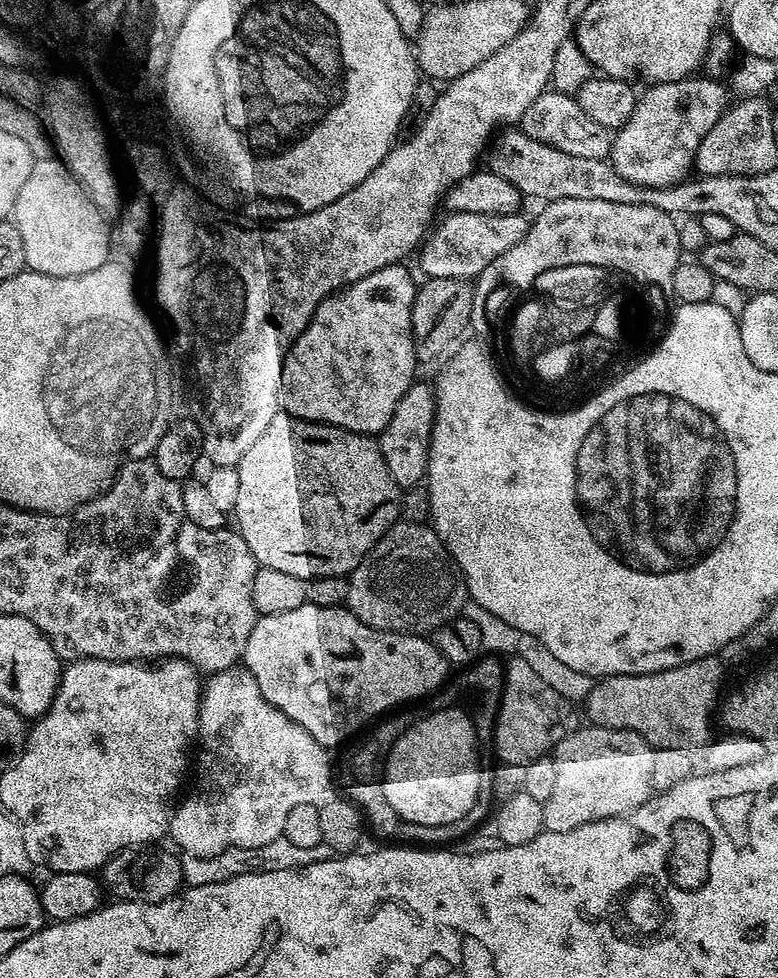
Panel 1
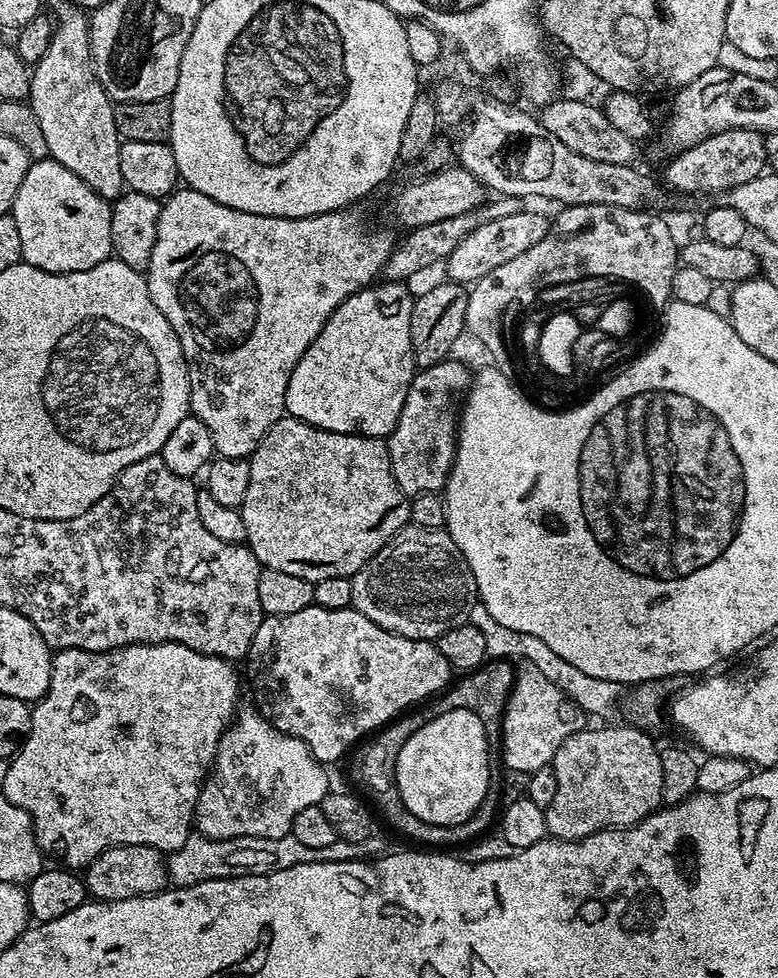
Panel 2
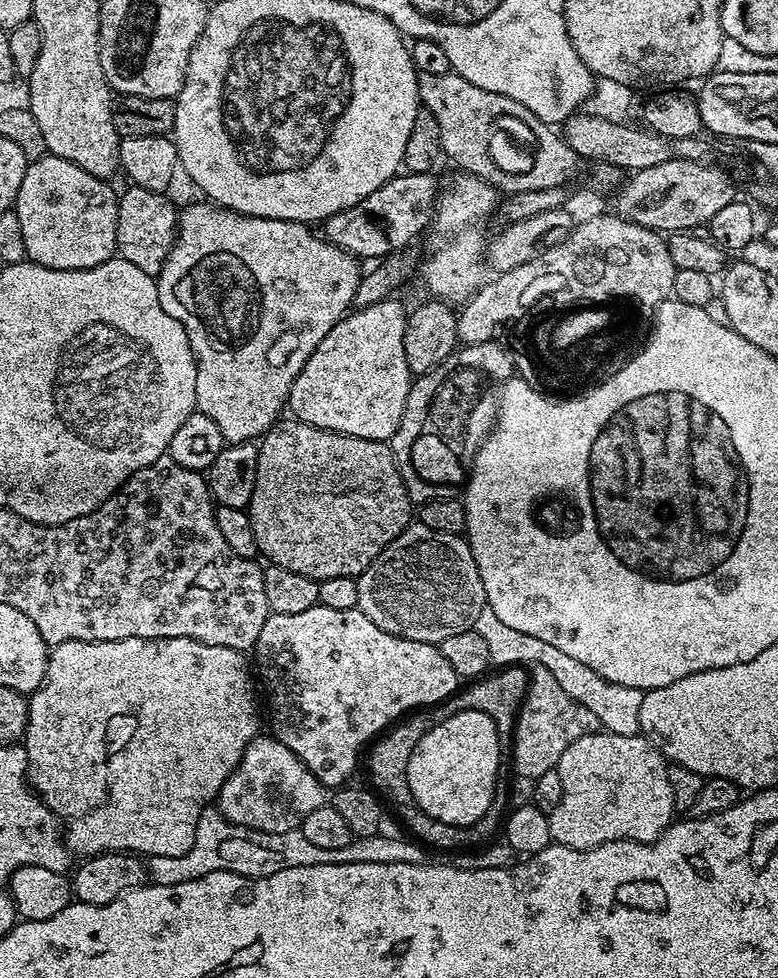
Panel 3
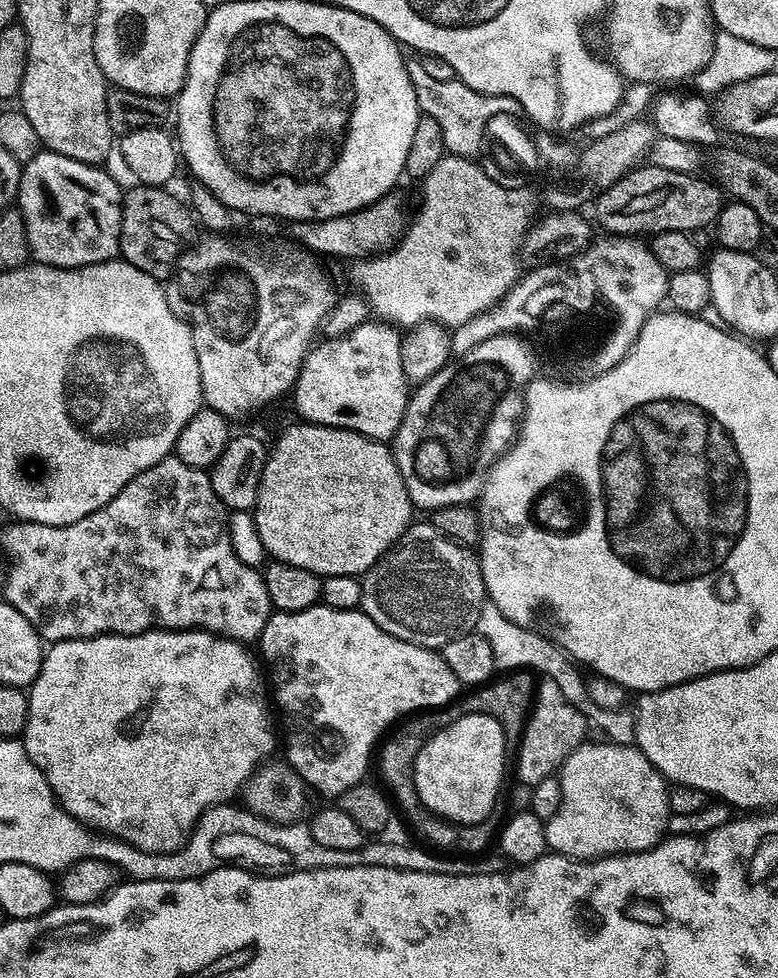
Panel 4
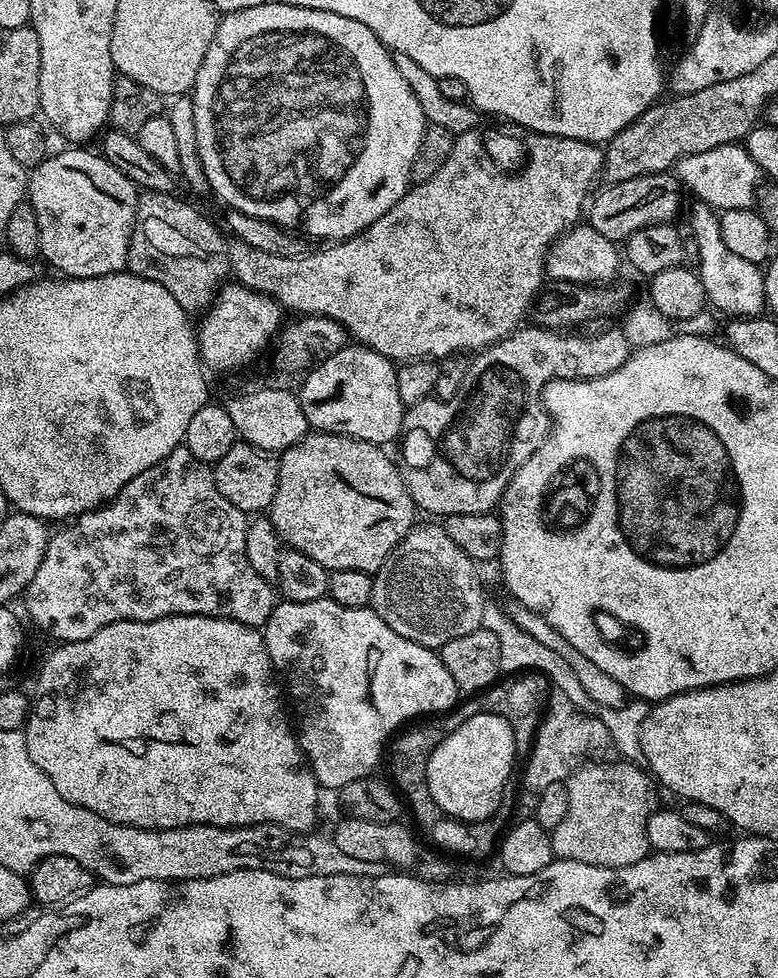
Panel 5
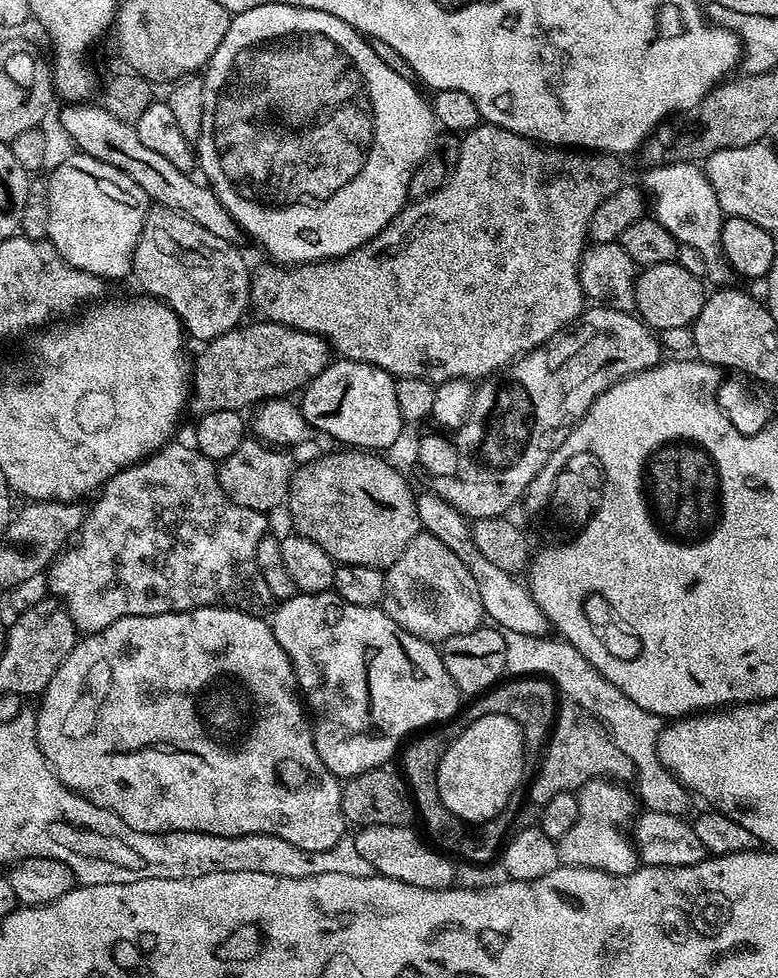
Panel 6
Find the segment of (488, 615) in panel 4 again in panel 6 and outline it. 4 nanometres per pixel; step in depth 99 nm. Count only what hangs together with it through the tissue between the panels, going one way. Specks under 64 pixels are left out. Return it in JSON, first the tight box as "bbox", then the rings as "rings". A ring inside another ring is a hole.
{"bbox":[504,630,694,817],"rings":[[[504,630],[506,642],[506,669],[513,677],[538,676],[551,680],[557,693],[564,700],[572,700],[582,710],[586,710],[594,718],[598,718],[601,724],[612,735],[614,746],[630,758],[636,775],[635,783],[640,783],[638,800],[647,810],[659,813],[672,814],[687,817],[688,807],[694,801],[693,793],[689,792],[683,784],[679,783],[666,766],[658,758],[658,738],[662,727],[661,717],[650,714],[650,710],[642,710],[638,702],[630,702],[614,682],[606,682],[586,658],[574,646],[570,646],[563,638],[555,638],[551,635],[542,637],[530,637],[529,634],[516,634],[511,630]]]}

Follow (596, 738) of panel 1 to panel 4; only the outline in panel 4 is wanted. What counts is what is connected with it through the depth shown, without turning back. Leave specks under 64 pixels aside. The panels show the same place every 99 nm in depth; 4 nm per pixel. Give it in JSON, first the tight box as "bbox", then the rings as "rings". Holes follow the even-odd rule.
{"bbox":[544,742,669,860],"rings":[[[585,742],[575,748],[560,767],[558,779],[562,786],[562,806],[558,814],[544,825],[546,842],[557,856],[569,856],[572,860],[598,860],[618,856],[626,852],[645,852],[665,839],[669,820],[669,781],[632,744],[591,744]]]}

